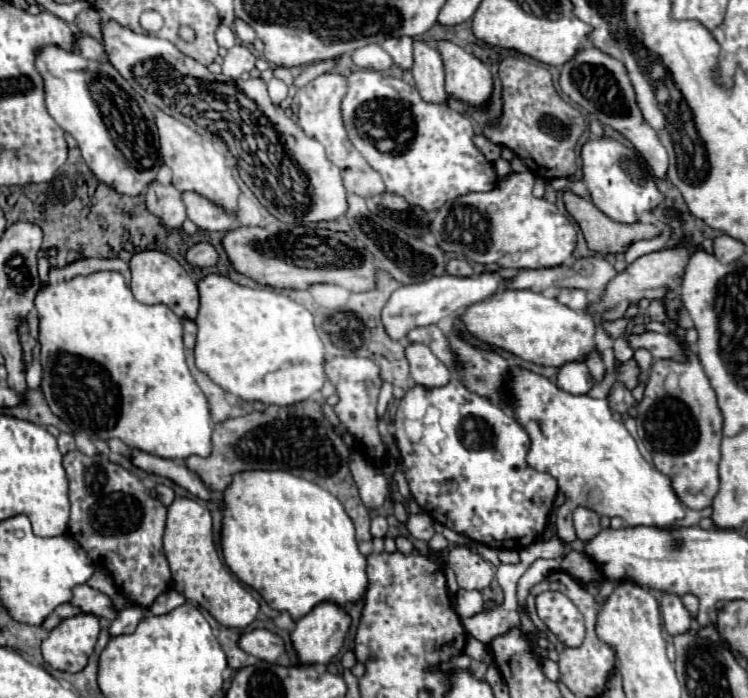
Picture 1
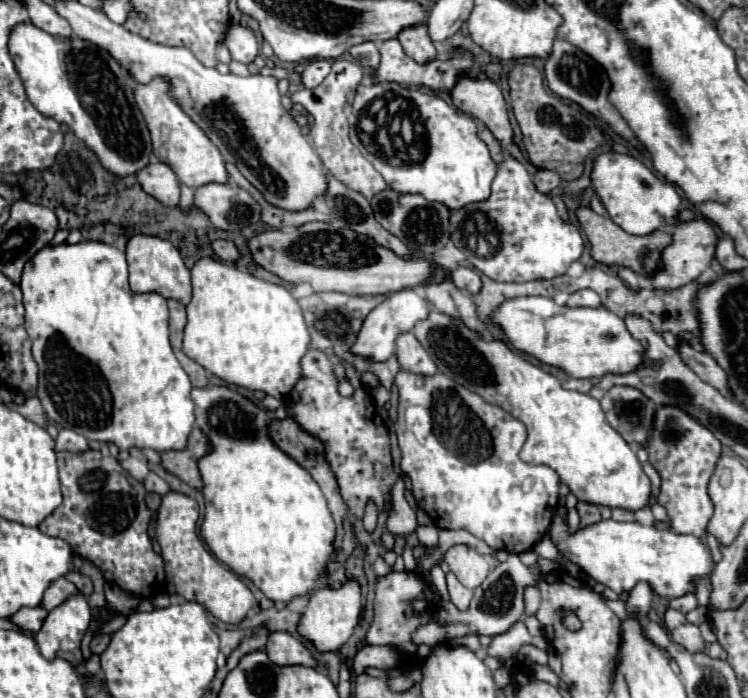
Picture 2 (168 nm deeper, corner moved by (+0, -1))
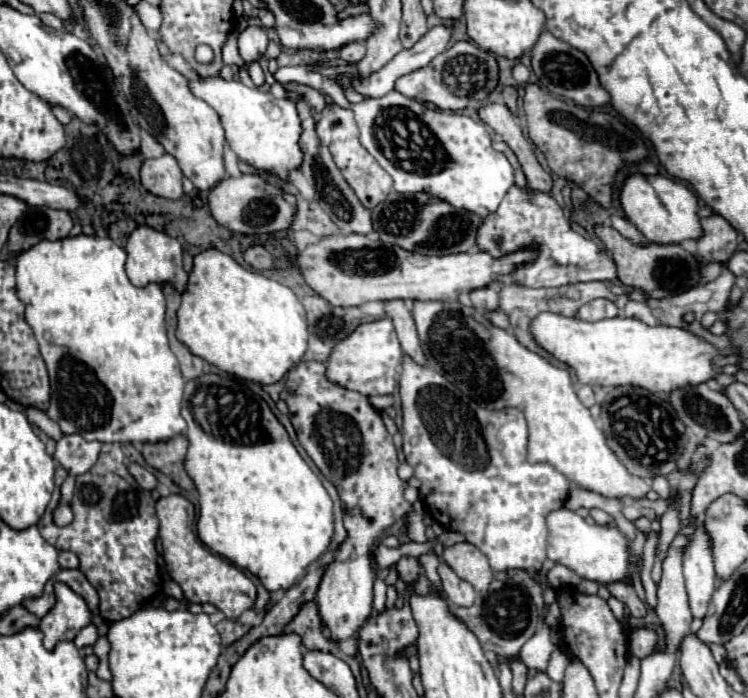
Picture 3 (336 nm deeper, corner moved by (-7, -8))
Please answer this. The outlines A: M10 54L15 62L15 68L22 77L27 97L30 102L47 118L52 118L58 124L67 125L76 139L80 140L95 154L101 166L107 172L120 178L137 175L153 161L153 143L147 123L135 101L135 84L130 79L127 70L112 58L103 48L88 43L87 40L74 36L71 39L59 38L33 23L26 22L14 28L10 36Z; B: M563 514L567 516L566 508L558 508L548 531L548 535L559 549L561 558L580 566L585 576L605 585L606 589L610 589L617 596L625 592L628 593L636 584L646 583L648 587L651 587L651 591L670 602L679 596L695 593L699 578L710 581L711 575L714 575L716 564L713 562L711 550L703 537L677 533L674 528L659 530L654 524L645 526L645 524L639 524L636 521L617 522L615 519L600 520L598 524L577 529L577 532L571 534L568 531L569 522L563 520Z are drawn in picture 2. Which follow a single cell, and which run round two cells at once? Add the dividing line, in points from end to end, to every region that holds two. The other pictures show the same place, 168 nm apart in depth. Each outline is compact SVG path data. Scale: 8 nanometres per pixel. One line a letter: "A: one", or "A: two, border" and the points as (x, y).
A: one
B: one

